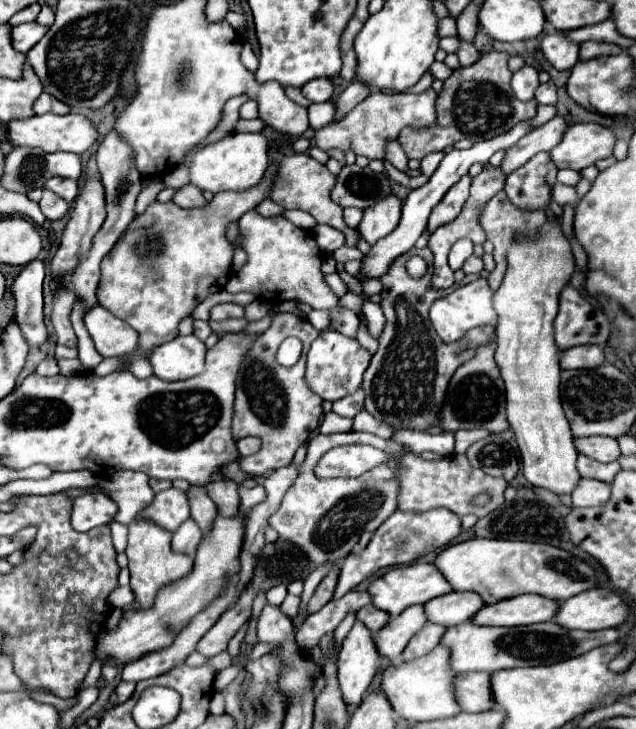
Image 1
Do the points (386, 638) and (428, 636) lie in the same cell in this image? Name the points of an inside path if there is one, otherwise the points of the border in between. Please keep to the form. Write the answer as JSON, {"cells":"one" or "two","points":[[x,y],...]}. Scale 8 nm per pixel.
{"cells":"two","points":[[399,661],[401,653],[403,653],[405,647],[407,647],[407,643],[417,633],[419,633],[419,631],[423,629],[423,627],[428,622]]}

